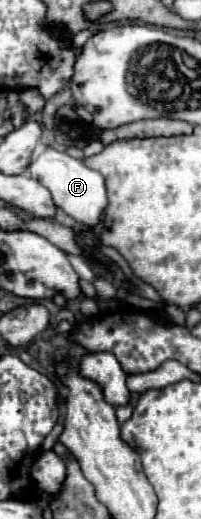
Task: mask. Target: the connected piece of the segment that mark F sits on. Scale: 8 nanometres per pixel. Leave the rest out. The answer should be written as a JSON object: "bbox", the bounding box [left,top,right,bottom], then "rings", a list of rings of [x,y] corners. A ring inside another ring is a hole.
{"bbox":[29,147,109,229],"rings":[[[47,147],[37,159],[33,159],[29,163],[29,173],[31,173],[33,179],[37,177],[45,187],[49,187],[49,191],[51,191],[53,201],[57,203],[57,207],[61,207],[75,221],[79,221],[81,225],[85,225],[89,229],[93,229],[93,227],[99,225],[101,215],[109,207],[105,179],[103,179],[103,175],[99,171],[93,171],[93,169],[85,167],[83,161],[73,159],[73,157],[69,157],[63,151]]]}

